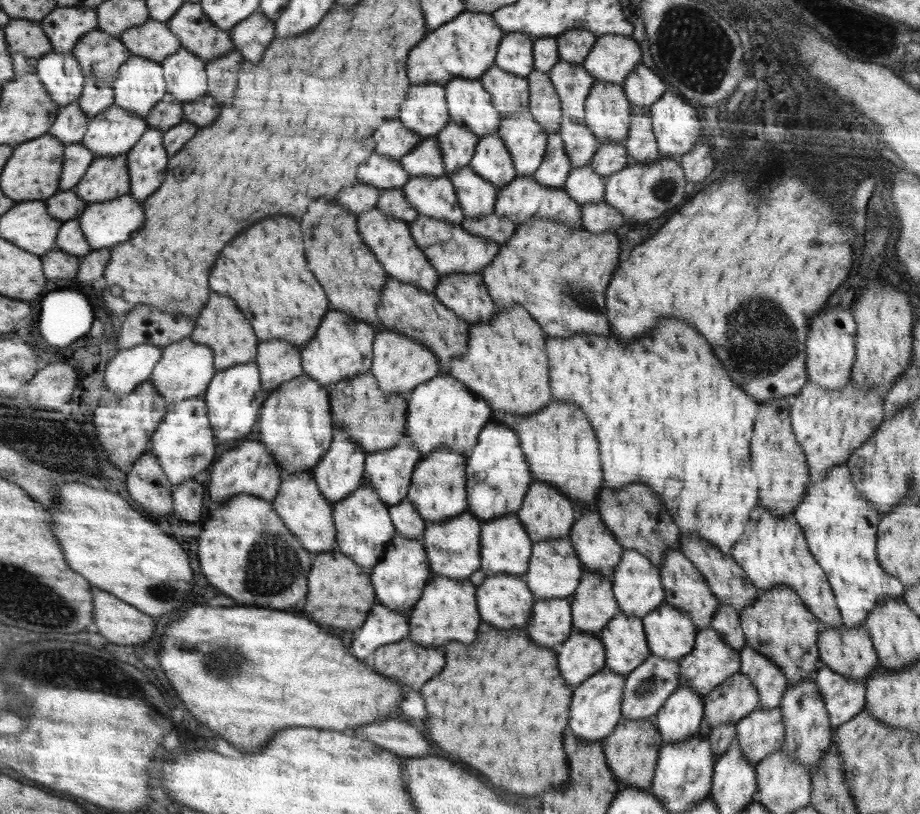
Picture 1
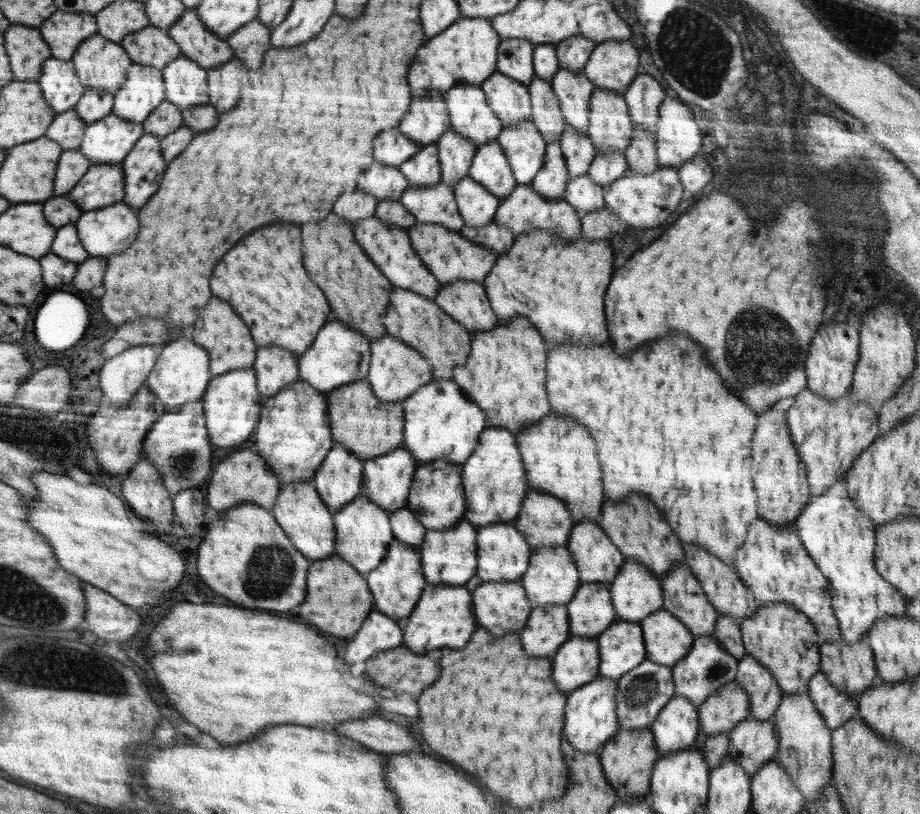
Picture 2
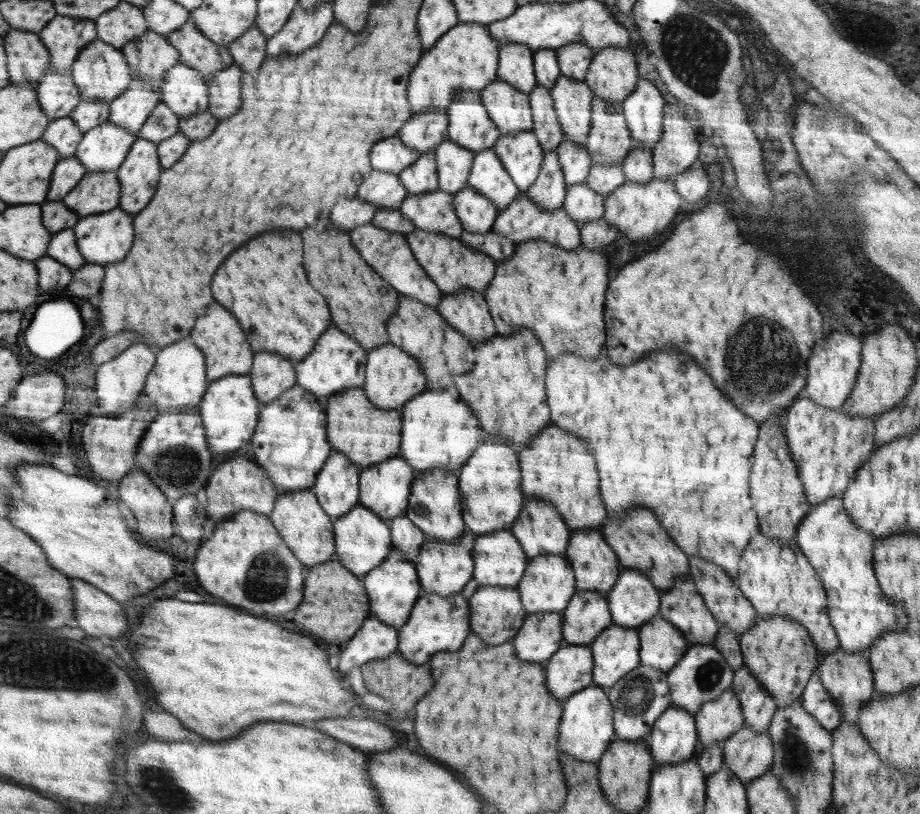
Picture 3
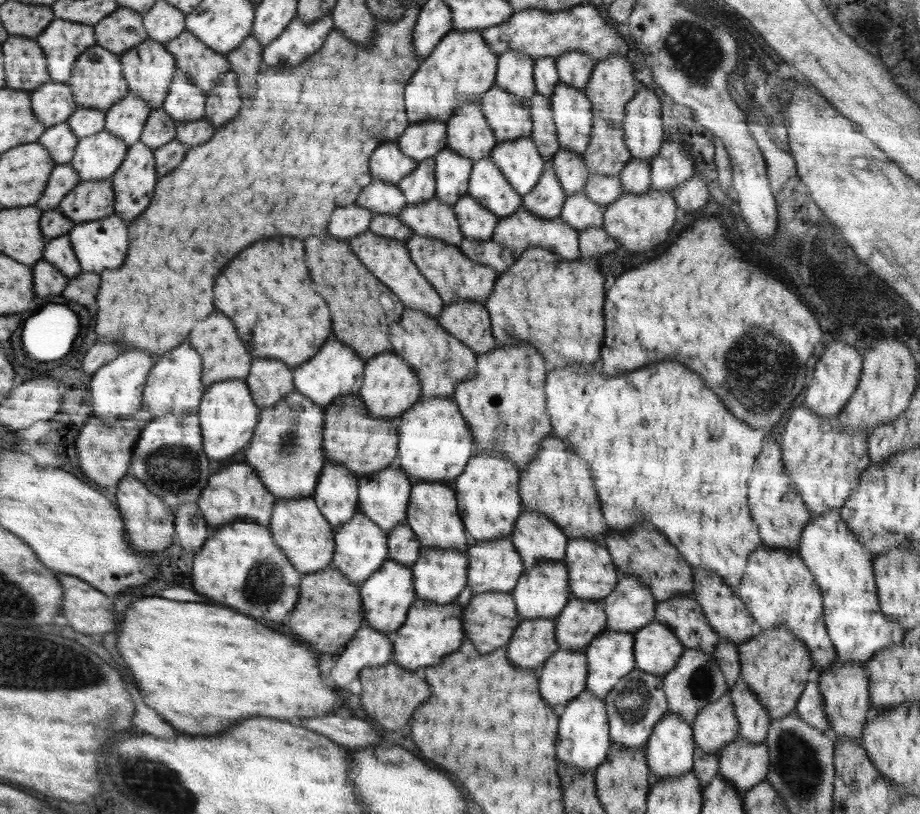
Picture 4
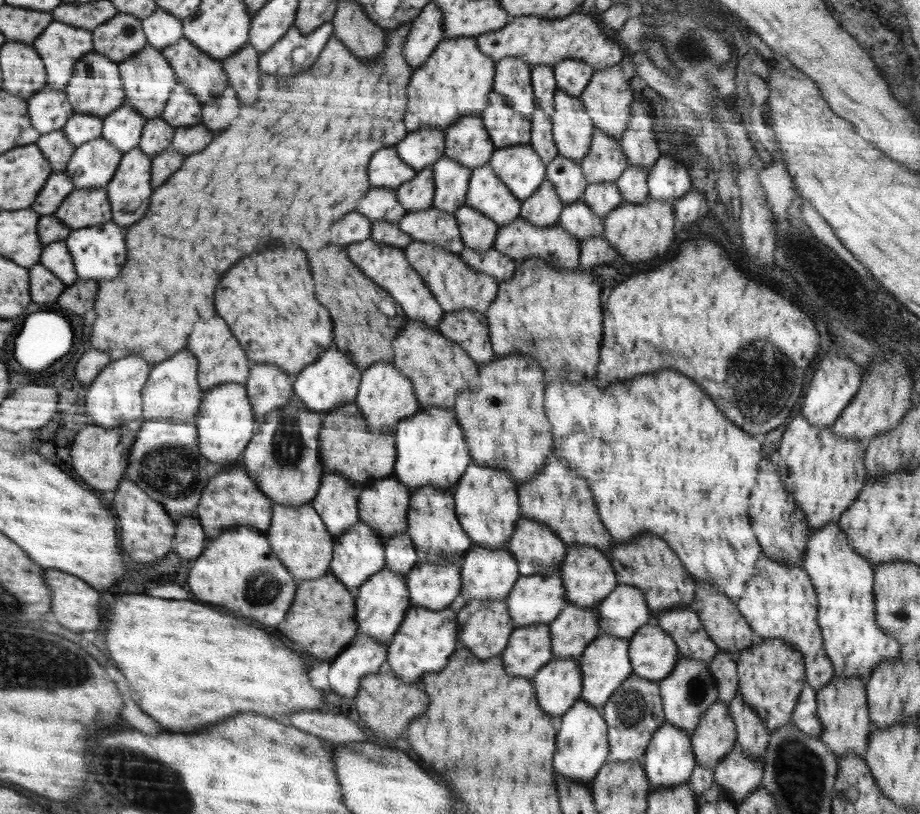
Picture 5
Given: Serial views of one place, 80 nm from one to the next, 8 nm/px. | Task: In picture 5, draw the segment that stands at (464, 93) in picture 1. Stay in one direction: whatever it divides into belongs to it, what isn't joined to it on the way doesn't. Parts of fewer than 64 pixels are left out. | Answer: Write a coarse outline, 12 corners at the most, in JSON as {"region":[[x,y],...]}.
{"region":[[482,115],[446,130],[448,158],[475,169],[496,151]]}

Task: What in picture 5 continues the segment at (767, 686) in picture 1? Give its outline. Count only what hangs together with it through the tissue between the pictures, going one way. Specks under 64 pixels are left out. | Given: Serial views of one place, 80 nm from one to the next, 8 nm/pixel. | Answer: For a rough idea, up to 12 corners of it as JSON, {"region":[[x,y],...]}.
{"region":[[740,691],[729,704],[737,743],[745,755],[762,757],[769,730]]}

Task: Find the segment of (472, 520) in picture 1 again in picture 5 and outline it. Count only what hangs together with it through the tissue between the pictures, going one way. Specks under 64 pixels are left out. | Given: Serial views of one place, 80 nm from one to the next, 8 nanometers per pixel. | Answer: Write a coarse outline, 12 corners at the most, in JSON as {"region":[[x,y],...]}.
{"region":[[460,559],[418,560],[405,575],[411,607],[446,609],[462,590]]}

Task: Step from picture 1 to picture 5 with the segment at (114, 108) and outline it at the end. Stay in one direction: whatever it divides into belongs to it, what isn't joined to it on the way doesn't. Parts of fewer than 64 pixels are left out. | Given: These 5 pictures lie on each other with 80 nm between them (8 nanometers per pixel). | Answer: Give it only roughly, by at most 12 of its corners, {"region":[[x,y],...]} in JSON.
{"region":[[104,137],[75,148],[76,189],[106,187],[123,152]]}

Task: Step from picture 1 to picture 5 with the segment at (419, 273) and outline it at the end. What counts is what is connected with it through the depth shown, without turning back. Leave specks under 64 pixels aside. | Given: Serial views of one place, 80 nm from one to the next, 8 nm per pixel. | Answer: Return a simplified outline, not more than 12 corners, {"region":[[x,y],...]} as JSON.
{"region":[[371,238],[348,256],[391,293],[406,319],[433,329],[446,313],[403,249]]}

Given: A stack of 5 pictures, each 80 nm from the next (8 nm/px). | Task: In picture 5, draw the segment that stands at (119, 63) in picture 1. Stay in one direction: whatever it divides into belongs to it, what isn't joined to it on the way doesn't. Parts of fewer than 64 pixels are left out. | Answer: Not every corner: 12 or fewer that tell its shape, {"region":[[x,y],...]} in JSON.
{"region":[[99,52],[64,90],[74,113],[104,118],[123,106],[119,64]]}

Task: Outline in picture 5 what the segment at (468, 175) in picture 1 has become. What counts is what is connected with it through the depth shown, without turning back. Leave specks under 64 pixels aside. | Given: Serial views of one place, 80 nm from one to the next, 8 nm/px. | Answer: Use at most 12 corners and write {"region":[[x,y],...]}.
{"region":[[466,205],[453,215],[468,248],[493,246],[499,226]]}

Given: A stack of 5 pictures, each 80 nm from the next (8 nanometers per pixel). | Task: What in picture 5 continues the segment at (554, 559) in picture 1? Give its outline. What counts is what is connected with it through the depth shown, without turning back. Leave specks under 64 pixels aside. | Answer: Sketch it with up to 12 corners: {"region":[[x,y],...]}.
{"region":[[559,570],[523,576],[507,596],[516,627],[551,624],[567,604]]}

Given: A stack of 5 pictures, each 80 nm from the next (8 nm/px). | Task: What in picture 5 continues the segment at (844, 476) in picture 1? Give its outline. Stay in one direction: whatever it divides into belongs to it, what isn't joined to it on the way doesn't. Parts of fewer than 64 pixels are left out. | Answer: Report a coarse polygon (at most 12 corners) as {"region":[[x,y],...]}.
{"region":[[838,522],[811,530],[801,567],[833,679],[897,659],[876,623],[872,565]]}

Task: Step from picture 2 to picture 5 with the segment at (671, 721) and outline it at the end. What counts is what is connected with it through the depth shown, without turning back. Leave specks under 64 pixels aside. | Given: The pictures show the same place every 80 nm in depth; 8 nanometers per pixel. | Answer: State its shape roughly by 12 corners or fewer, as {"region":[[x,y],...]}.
{"region":[[661,724],[642,763],[652,792],[686,783],[690,733]]}

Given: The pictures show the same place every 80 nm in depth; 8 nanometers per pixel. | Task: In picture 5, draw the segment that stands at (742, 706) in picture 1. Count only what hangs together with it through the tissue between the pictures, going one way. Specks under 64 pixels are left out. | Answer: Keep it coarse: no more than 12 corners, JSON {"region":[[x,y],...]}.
{"region":[[727,704],[708,707],[690,740],[698,764],[714,768],[737,742]]}

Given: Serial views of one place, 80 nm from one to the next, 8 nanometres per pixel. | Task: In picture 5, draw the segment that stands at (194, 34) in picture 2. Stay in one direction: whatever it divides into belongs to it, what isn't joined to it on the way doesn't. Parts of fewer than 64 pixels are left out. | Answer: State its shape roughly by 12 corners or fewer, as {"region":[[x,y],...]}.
{"region":[[184,37],[161,52],[201,104],[230,86],[223,62]]}

